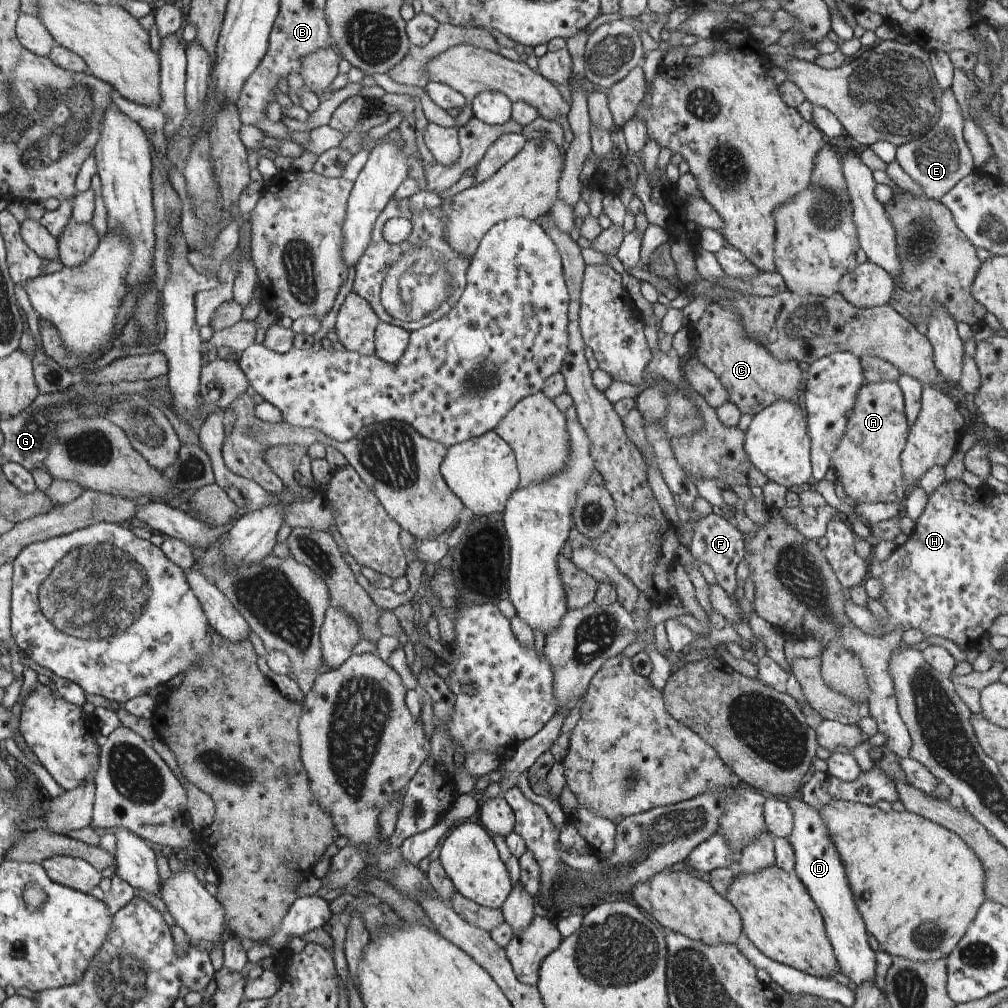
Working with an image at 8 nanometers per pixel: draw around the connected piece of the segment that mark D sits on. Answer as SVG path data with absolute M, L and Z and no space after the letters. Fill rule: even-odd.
M789 798L793 814L793 827L787 836L795 854L794 870L801 883L810 893L825 920L825 929L834 949L840 972L857 986L876 976L876 954L868 943L868 931L862 915L853 899L853 892L846 876L845 864L841 861L836 845L832 842L828 827L819 810L798 798Z

